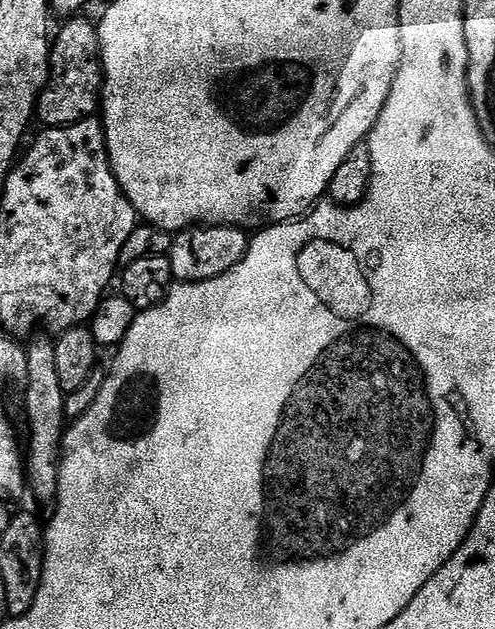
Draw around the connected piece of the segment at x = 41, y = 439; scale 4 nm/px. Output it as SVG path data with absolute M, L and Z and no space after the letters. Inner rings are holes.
M50 336L42 337L46 338L35 337L25 347L28 374L24 390L26 390L26 426L30 429L30 447L28 445L25 447L24 465L29 497L34 497L38 502L53 503L58 496L60 480L58 465L62 463L62 436L68 429L65 414L67 394L60 388L60 376L56 373L55 339Z

